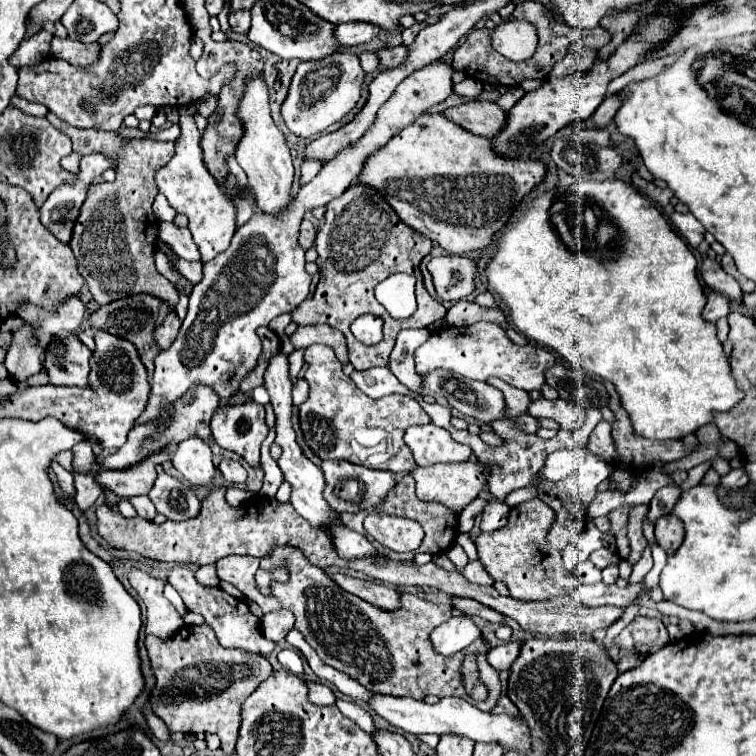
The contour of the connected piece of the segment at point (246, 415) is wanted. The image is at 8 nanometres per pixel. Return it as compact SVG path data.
M252 399L238 405L218 407L210 421L212 439L222 449L238 453L256 467L260 463L260 445L268 435L264 415L264 407Z

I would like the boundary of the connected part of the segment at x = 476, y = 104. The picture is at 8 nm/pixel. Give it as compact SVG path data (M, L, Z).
M468 101L446 109L444 115L460 127L468 129L470 133L490 139L504 129L508 113L490 101Z

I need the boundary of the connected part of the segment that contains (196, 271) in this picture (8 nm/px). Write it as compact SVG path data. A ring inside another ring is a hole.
M178 259L178 271L180 271L180 275L184 275L192 283L198 283L202 279L202 263L200 261L192 263L186 259Z

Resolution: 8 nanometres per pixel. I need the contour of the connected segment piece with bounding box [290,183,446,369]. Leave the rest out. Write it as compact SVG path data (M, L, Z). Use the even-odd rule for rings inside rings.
M354 183L352 187L336 197L326 205L324 223L316 235L316 251L318 251L318 267L320 267L320 281L312 297L302 301L290 315L296 325L310 325L310 323L326 323L340 329L348 341L348 357L356 369L370 369L376 365L388 365L390 353L396 341L396 335L402 329L422 329L430 323L442 319L446 309L440 301L432 299L424 287L424 279L420 273L420 261L430 253L432 241L414 233L406 223L398 221L394 209L382 201L380 193L374 193L368 185ZM392 273L410 273L416 275L416 301L418 309L408 319L392 319L388 311L374 299L374 287L390 277ZM364 313L372 313L382 317L384 321L384 337L376 345L362 345L352 337L350 323Z

